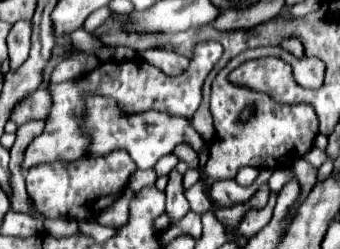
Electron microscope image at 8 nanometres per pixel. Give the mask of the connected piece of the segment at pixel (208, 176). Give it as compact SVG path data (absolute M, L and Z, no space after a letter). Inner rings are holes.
M258 47L258 49L250 49L244 53L244 57L234 57L228 61L228 65L216 75L214 83L212 83L212 103L210 103L210 111L214 117L214 127L216 127L216 137L212 141L210 147L210 159L202 169L202 181L198 181L196 185L192 185L190 189L186 189L186 199L190 203L190 209L198 215L204 215L206 211L210 211L210 197L208 191L212 189L212 185L216 181L224 181L224 179L234 179L238 169L242 167L256 167L256 169L284 169L284 167L292 167L304 153L308 153L308 149L312 147L312 141L316 137L316 117L300 117L294 113L314 113L312 107L292 107L286 109L286 113L282 111L280 102L274 101L270 95L266 93L256 93L250 91L248 87L240 87L234 85L228 75L242 63L256 59L256 57L264 57L264 55L272 55L274 49L266 49L266 47ZM248 103L256 103L256 113L254 117L250 117L250 121L240 123L238 117L242 113L242 109Z

